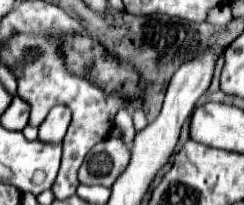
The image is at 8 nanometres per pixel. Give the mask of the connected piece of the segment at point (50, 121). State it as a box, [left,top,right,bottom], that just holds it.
[39,105,71,143]

